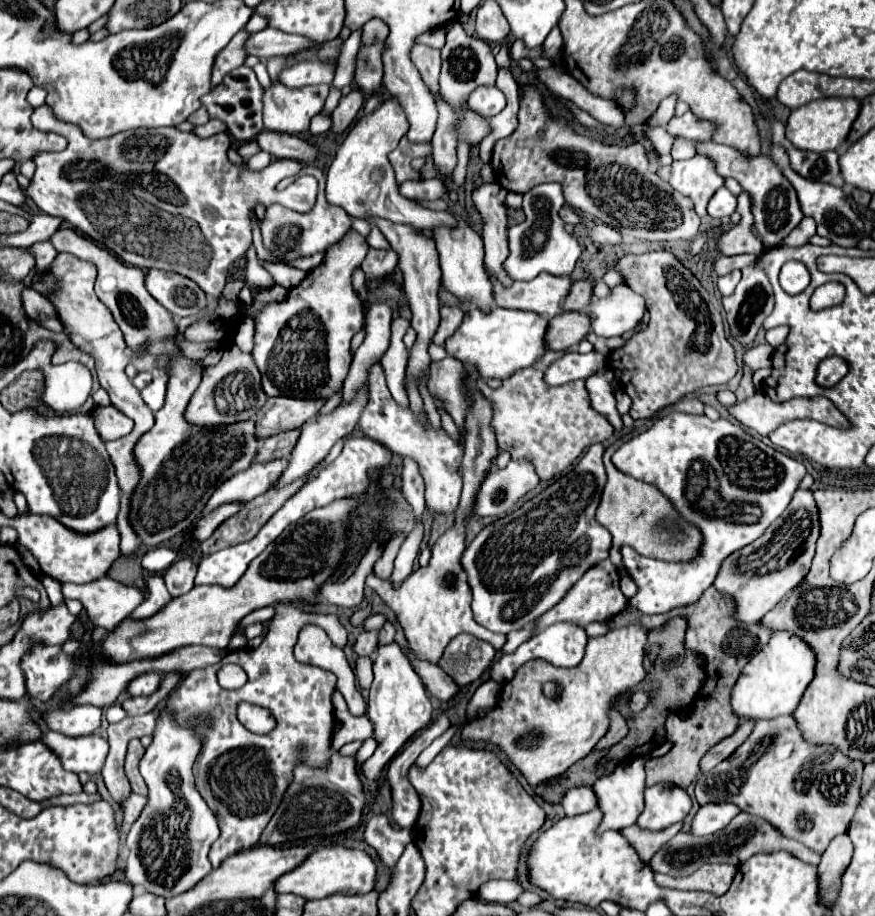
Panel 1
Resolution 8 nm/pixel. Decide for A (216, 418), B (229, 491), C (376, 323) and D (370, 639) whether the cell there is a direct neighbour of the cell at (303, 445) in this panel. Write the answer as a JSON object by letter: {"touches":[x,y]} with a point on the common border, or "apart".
{"A":"apart","B":{"touches":[279,473]},"C":{"touches":[355,397]},"D":"apart"}

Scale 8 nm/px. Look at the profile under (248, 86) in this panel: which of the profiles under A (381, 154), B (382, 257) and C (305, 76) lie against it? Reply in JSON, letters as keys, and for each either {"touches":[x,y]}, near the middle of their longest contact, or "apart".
{"A":"apart","B":"apart","C":"apart"}

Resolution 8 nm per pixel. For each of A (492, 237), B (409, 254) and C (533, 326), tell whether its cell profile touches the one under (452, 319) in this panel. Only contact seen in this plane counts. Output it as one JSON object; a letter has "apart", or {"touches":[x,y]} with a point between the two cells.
{"A":"apart","B":{"touches":[439,322]},"C":{"touches":[455,331]}}

